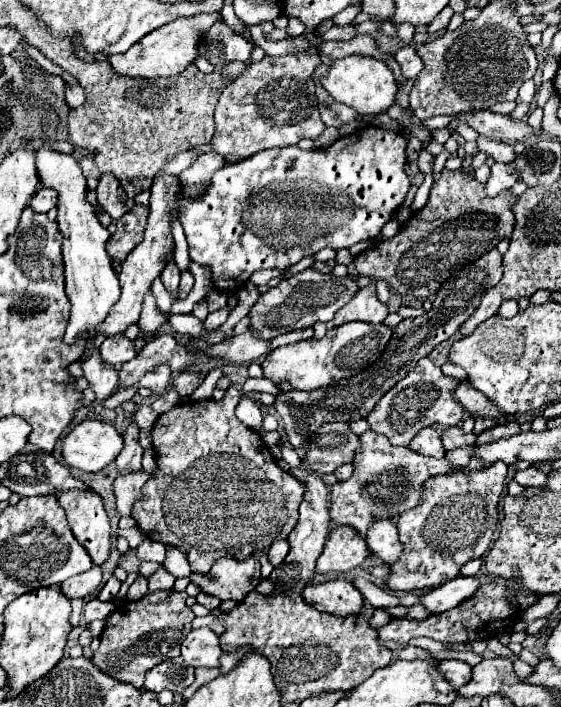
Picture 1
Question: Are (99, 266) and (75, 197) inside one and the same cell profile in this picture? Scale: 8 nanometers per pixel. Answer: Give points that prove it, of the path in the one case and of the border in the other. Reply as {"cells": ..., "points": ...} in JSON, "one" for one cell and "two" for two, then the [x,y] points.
{"cells":"one","points":[[78,241]]}

